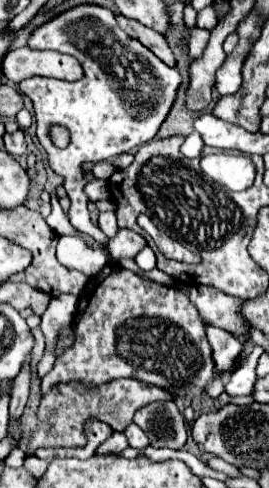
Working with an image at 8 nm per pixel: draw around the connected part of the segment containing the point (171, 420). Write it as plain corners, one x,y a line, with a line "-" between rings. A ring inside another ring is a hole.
157,401
141,407
133,423
147,433
153,447
181,449
187,441
185,419
173,401

